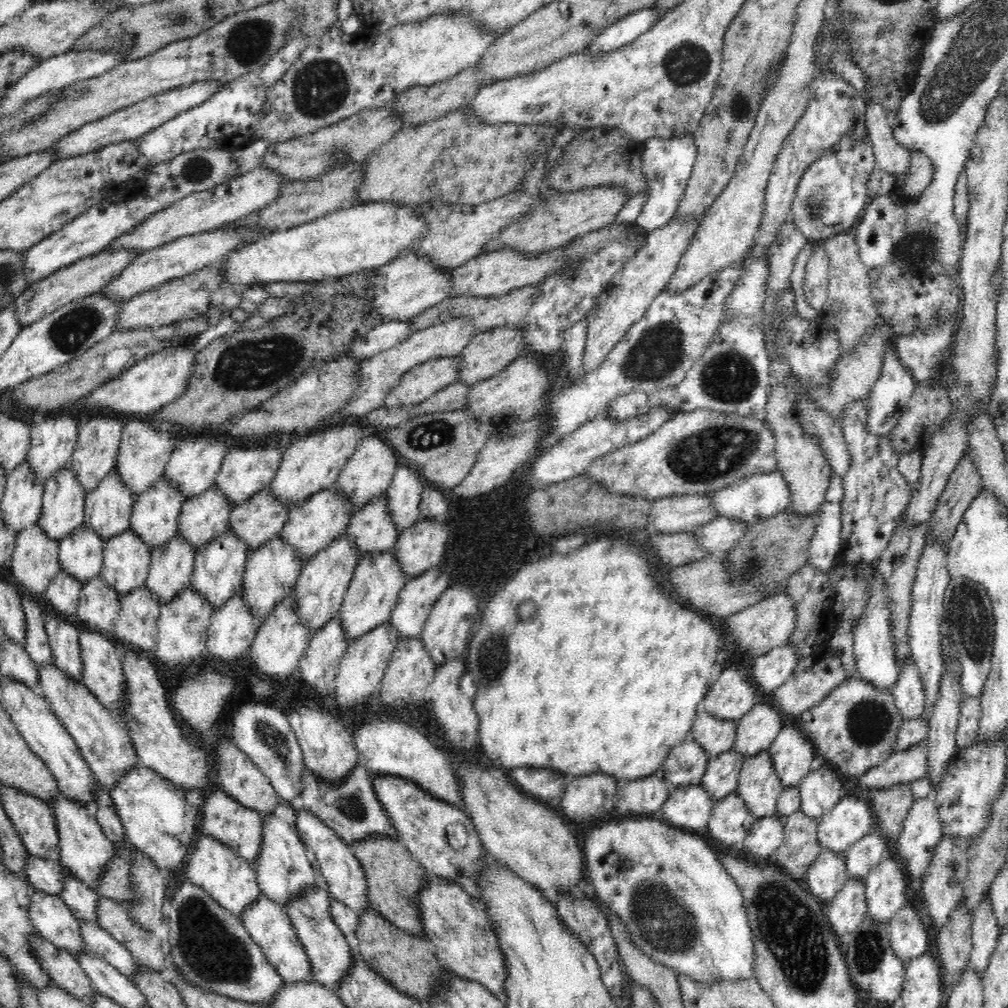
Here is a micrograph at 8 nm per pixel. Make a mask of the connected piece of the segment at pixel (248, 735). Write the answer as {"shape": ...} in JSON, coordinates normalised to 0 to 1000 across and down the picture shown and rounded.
{"shape":[[[262,698],[240,700],[232,710],[230,735],[268,774],[278,794],[293,805],[301,802],[298,792],[303,782],[301,771],[305,761],[300,752],[298,737],[282,702]]]}

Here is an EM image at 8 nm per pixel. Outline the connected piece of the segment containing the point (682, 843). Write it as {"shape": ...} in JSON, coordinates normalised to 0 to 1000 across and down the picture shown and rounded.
{"shape":[[[609,809],[604,813],[597,813],[593,818],[587,819],[587,823],[579,829],[579,855],[587,871],[585,885],[597,900],[607,903],[607,906],[620,917],[620,922],[625,928],[626,935],[643,947],[649,954],[658,956],[663,961],[669,961],[672,966],[680,966],[690,974],[708,976],[708,974],[730,974],[730,972],[750,971],[748,958],[750,958],[750,945],[748,945],[748,928],[744,922],[744,915],[738,890],[732,880],[732,876],[724,869],[724,866],[716,859],[716,854],[710,850],[710,846],[700,837],[696,831],[687,829],[687,825],[667,820],[657,813],[654,809],[638,812],[616,812]]]}

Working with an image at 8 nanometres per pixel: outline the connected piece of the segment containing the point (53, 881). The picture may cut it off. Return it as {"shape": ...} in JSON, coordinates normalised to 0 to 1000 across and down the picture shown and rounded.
{"shape":[[[30,847],[24,864],[28,870],[27,876],[32,876],[34,881],[52,889],[60,890],[62,887],[62,883],[63,883],[63,862],[60,856]]]}

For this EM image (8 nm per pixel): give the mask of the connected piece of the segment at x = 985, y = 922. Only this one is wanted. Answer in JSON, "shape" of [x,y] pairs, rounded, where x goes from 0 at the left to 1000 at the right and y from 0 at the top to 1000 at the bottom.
{"shape":[[[976,889],[965,905],[963,932],[965,941],[961,950],[961,959],[974,968],[982,956],[983,946],[988,942],[990,933],[990,913],[984,904],[983,891]]]}

